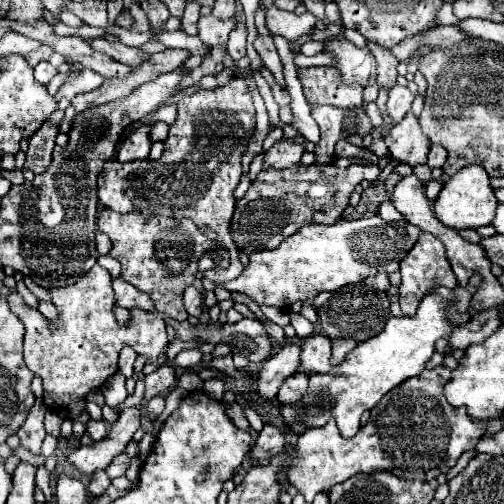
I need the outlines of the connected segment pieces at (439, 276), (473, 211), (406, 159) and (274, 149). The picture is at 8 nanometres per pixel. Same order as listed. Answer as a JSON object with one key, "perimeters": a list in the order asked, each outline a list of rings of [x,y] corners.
{"perimeters":[[[[422,233],[422,237],[418,239],[418,243],[412,247],[412,251],[404,257],[404,261],[400,261],[400,273],[402,273],[402,283],[400,283],[400,307],[404,315],[412,315],[418,307],[418,303],[422,301],[424,291],[432,289],[432,287],[456,287],[456,277],[452,273],[452,267],[446,259],[446,251],[444,245],[430,233]]],[[[466,165],[444,183],[438,199],[434,201],[434,213],[444,225],[452,229],[478,229],[492,223],[496,205],[498,199],[494,197],[494,189],[490,187],[490,177],[486,169],[480,165]]],[[[408,113],[398,125],[394,125],[384,141],[394,161],[412,167],[426,163],[430,141],[424,137],[424,133],[420,133],[420,123],[412,113]]],[[[280,139],[276,141],[264,157],[264,167],[276,167],[276,169],[284,169],[288,165],[296,165],[300,163],[302,155],[304,155],[304,145],[300,141],[290,141],[290,139]]]]}

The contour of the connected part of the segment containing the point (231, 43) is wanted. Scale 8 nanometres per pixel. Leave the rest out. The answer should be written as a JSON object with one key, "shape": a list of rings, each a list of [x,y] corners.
{"shape":[[[242,21],[236,23],[236,29],[232,29],[228,39],[228,53],[234,61],[246,55],[246,25]]]}

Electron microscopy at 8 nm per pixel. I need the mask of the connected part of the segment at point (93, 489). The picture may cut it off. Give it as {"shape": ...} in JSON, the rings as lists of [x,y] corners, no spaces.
{"shape":[[[96,471],[96,473],[92,475],[92,479],[90,479],[88,491],[90,491],[94,497],[98,497],[98,495],[102,495],[102,493],[108,489],[108,485],[110,485],[110,477],[106,475],[106,471]]]}

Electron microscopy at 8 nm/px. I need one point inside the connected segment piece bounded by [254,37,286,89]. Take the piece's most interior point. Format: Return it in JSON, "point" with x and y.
{"point":[264,46]}

